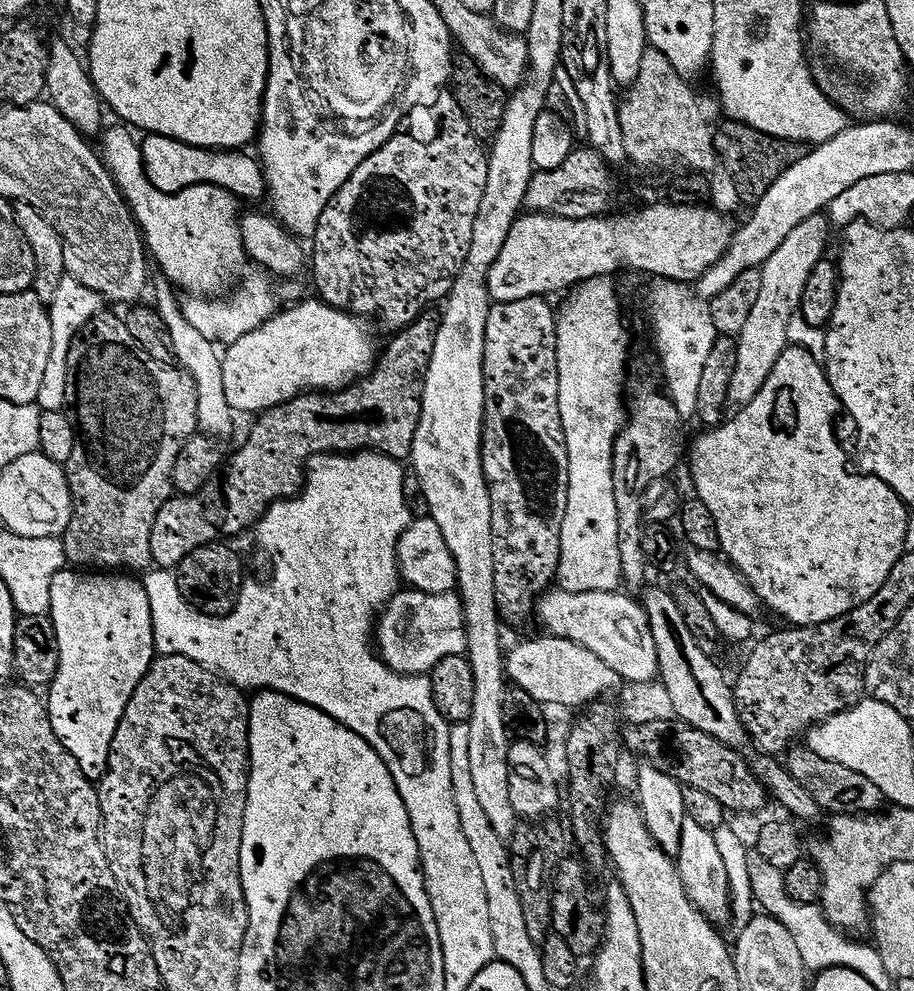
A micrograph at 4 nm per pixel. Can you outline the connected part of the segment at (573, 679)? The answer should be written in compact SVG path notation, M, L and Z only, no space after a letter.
M543 635L524 640L512 649L509 647L504 658L507 679L515 687L526 690L526 694L530 694L530 698L537 700L541 706L565 704L568 708L579 709L603 697L600 696L603 692L610 691L612 687L615 689L621 683L620 676L610 666L606 666L598 654L590 654L586 646L570 638Z

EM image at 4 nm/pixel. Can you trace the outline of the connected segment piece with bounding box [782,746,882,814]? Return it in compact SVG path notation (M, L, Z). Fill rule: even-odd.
M807 746L796 747L787 749L782 760L784 768L799 785L810 792L811 798L814 798L825 813L872 814L881 807L882 797L878 786L874 786L874 782L870 782L866 774L858 774L858 770L850 770L850 766L842 766L842 762L834 762L834 758L822 758Z

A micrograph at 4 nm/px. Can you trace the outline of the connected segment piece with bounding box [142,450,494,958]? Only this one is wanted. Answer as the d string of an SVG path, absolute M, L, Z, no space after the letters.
M357 450L351 454L333 454L330 452L318 452L313 454L306 461L306 471L304 473L304 483L297 495L287 497L283 500L276 500L269 504L264 515L260 517L258 523L255 525L254 533L256 532L256 540L265 548L266 551L272 555L272 577L269 578L268 584L259 584L256 580L251 578L245 579L240 586L240 595L236 597L236 604L224 616L217 616L215 618L205 618L203 615L197 613L196 609L191 604L186 602L186 598L182 598L182 594L178 590L178 582L175 575L169 569L153 567L151 570L145 571L142 576L142 583L146 590L146 598L150 598L150 618L152 619L152 643L155 651L162 656L185 656L194 662L198 662L204 668L211 668L213 672L221 675L224 679L230 681L236 688L241 690L271 690L273 692L281 692L287 696L292 697L293 700L301 700L310 706L314 706L318 710L322 710L326 714L330 714L330 718L334 718L342 726L346 726L350 730L354 730L354 734L358 734L366 742L370 742L370 746L382 758L382 762L386 762L386 766L390 770L390 778L394 778L394 786L398 790L398 794L402 798L402 806L406 806L406 814L410 818L410 826L414 830L414 842L418 842L418 854L420 855L420 868L424 872L424 888L428 891L430 898L430 906L434 910L434 918L438 926L438 942L442 946L442 954L445 958L452 958L452 956L484 956L480 958L488 958L493 955L494 943L491 942L490 917L489 911L486 908L486 893L485 887L482 884L481 871L478 870L478 865L474 860L473 851L470 850L466 837L462 834L461 823L458 820L458 811L454 802L454 791L451 790L450 778L450 738L448 737L448 730L450 727L449 721L444 719L444 716L438 710L438 706L434 706L434 698L432 697L432 681L427 675L421 674L419 676L404 676L400 672L396 672L389 664L384 663L379 655L374 651L373 645L370 643L370 637L374 632L374 617L378 610L383 609L384 605L391 600L394 593L398 590L398 569L396 567L396 543L398 538L404 532L404 528L408 525L410 513L408 513L408 500L404 497L404 468L405 465L401 461L396 460L393 456L385 456L382 452L373 452L371 450Z

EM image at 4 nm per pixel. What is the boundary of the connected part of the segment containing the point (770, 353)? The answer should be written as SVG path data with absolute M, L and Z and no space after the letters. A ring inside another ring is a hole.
M815 214L808 216L778 242L778 246L760 265L760 277L762 282L758 289L758 298L742 322L742 330L736 333L736 365L730 374L730 386L728 387L728 403L726 405L729 413L736 412L762 386L770 372L770 366L778 358L788 344L786 336L786 322L792 315L798 312L802 286L806 284L806 278L810 278L810 270L825 255L824 238L830 229L830 221L827 215Z

